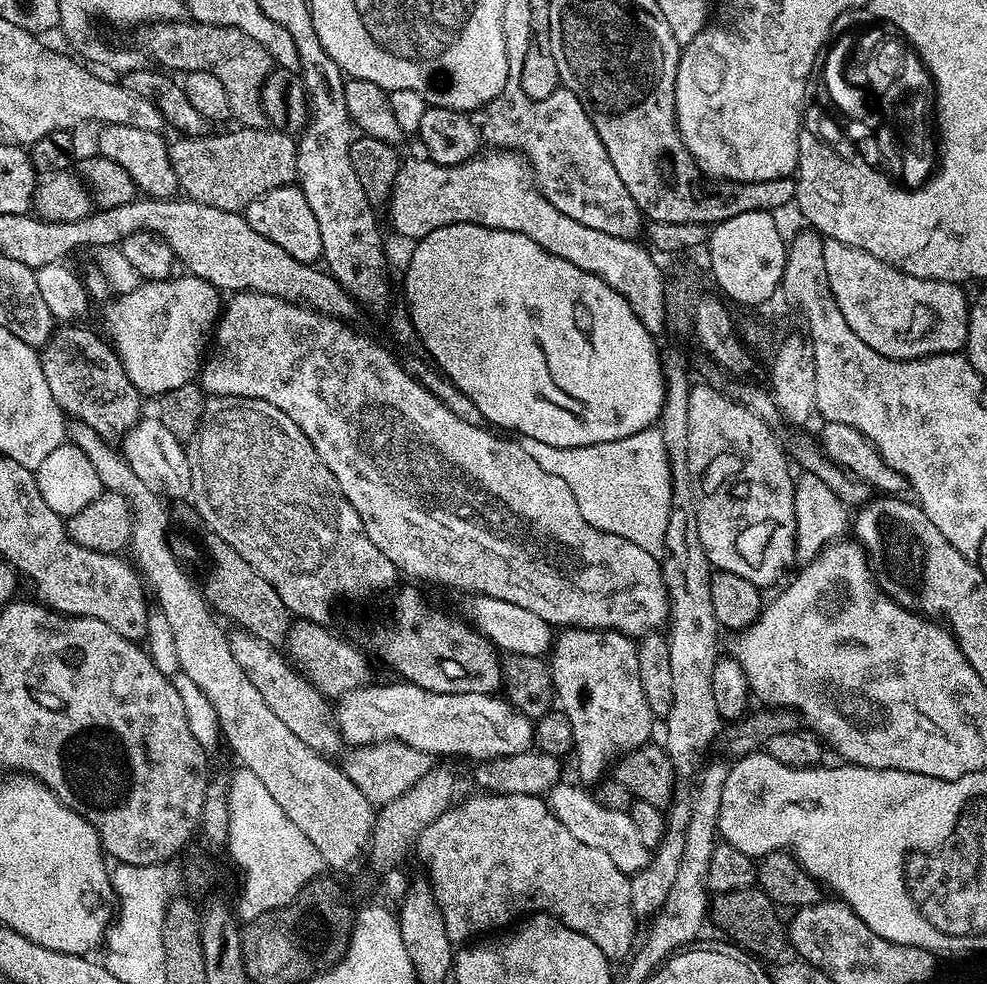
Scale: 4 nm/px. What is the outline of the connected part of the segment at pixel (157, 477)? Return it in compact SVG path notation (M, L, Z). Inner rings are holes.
M156 416L137 420L122 438L120 450L134 474L149 487L151 493L167 499L187 499L191 495L192 479L185 445Z

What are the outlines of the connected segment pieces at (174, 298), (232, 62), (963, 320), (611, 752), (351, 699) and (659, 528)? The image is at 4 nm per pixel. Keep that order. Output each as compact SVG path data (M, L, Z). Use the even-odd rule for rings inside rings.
M183 275L152 278L142 282L138 290L130 290L112 298L116 300L110 301L108 309L104 312L105 318L108 319L107 339L116 349L116 355L120 357L130 382L145 397L159 398L164 392L177 390L180 386L186 386L197 379L202 367L202 357L209 347L210 337L218 323L218 313L222 308L218 289L201 277Z
M188 18L162 20L153 23L145 32L148 33L144 36L143 51L148 51L161 69L180 72L176 74L198 70L214 74L214 78L219 78L222 86L226 86L226 94L230 94L230 117L233 121L237 120L235 123L239 127L262 128L268 124L262 110L260 91L274 70L274 63L270 54L254 42L250 34L242 34L242 30L230 26L197 24Z
M825 239L822 258L826 261L826 278L830 278L830 290L834 294L834 302L838 302L838 310L842 310L842 318L846 318L846 326L850 326L850 330L854 330L854 334L858 334L858 338L862 338L862 342L866 342L866 346L870 346L870 350L878 350L878 354L891 360L917 360L919 356L933 356L939 352L960 352L967 345L970 300L969 297L964 297L965 289L961 285L941 280L914 278L909 272L899 272L894 266L874 258L874 254L870 254L866 250L858 250L846 242L837 240Z
M571 626L565 627L564 632L555 637L550 653L550 667L552 672L553 690L555 692L555 699L558 701L558 708L565 712L566 717L569 718L570 724L573 727L573 742L574 757L576 756L576 772L580 775L579 783L584 786L592 786L588 784L596 784L604 776L604 771L609 771L610 760L608 764L608 756L611 758L619 758L626 752L633 752L634 749L642 747L642 745L649 743L653 739L652 723L654 717L650 706L646 706L646 694L642 694L642 678L638 678L638 650L636 649L637 641L631 636L623 636L611 628L574 628Z
M395 682L396 684L380 684L377 688L373 686L365 686L363 688L355 688L350 690L345 696L339 697L334 704L334 719L336 727L339 728L343 743L348 746L359 746L362 744L377 744L383 740L401 740L403 744L410 745L414 750L422 750L438 757L442 754L446 756L470 756L476 759L476 762L485 760L497 760L503 756L513 756L514 754L522 754L529 751L534 744L534 724L531 719L524 716L513 705L509 704L504 698L493 694L478 694L477 692L467 692L466 694L438 694L434 690L422 690L422 686L410 684L407 682Z
M653 426L638 434L630 434L630 438L577 448L546 446L546 442L538 442L535 438L523 438L522 443L526 454L530 454L530 458L534 458L538 466L542 466L542 470L558 474L562 482L570 486L574 502L578 502L578 510L582 510L582 518L586 518L590 526L603 532L618 534L618 538L626 538L626 542L634 542L634 546L642 546L646 554L663 557L666 522L670 518L672 471L668 465L666 446L662 442L659 427Z

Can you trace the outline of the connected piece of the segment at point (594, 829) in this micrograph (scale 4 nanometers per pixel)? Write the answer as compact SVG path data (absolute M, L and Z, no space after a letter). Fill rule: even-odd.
M558 783L547 793L548 807L552 809L554 815L566 826L566 830L570 830L570 834L574 834L574 838L578 838L578 842L586 842L586 846L594 846L602 850L602 854L610 854L618 870L629 874L642 871L648 865L650 850L642 843L642 838L634 827L632 815L625 809L623 812L620 808L607 808L606 805L599 804L588 793L591 791L573 784Z

